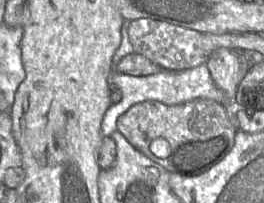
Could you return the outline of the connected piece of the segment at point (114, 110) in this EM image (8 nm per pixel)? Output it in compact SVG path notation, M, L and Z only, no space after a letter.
M125 20L121 27L121 44L113 56L110 72L110 83L117 85L121 89L122 99L119 103L112 104L106 111L101 123L103 136L111 136L111 134L117 130L118 118L133 105L144 101L158 101L167 105L177 105L202 98L211 99L224 105L224 99L226 99L226 97L215 85L206 63L185 70L162 70L152 75L134 76L119 72L118 64L121 59L128 54L135 53L129 40L128 26L129 21Z

